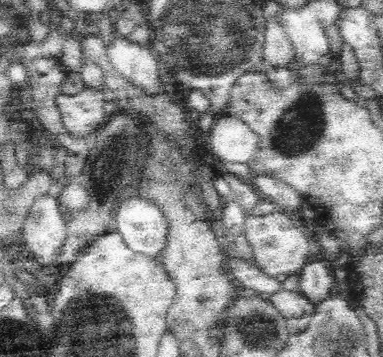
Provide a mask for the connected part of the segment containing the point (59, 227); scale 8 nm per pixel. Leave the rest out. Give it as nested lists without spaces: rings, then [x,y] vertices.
[[[49,194],[39,196],[33,202],[33,208],[21,228],[21,236],[25,240],[27,250],[41,266],[57,264],[59,250],[67,236],[65,220],[59,210],[59,200]]]

